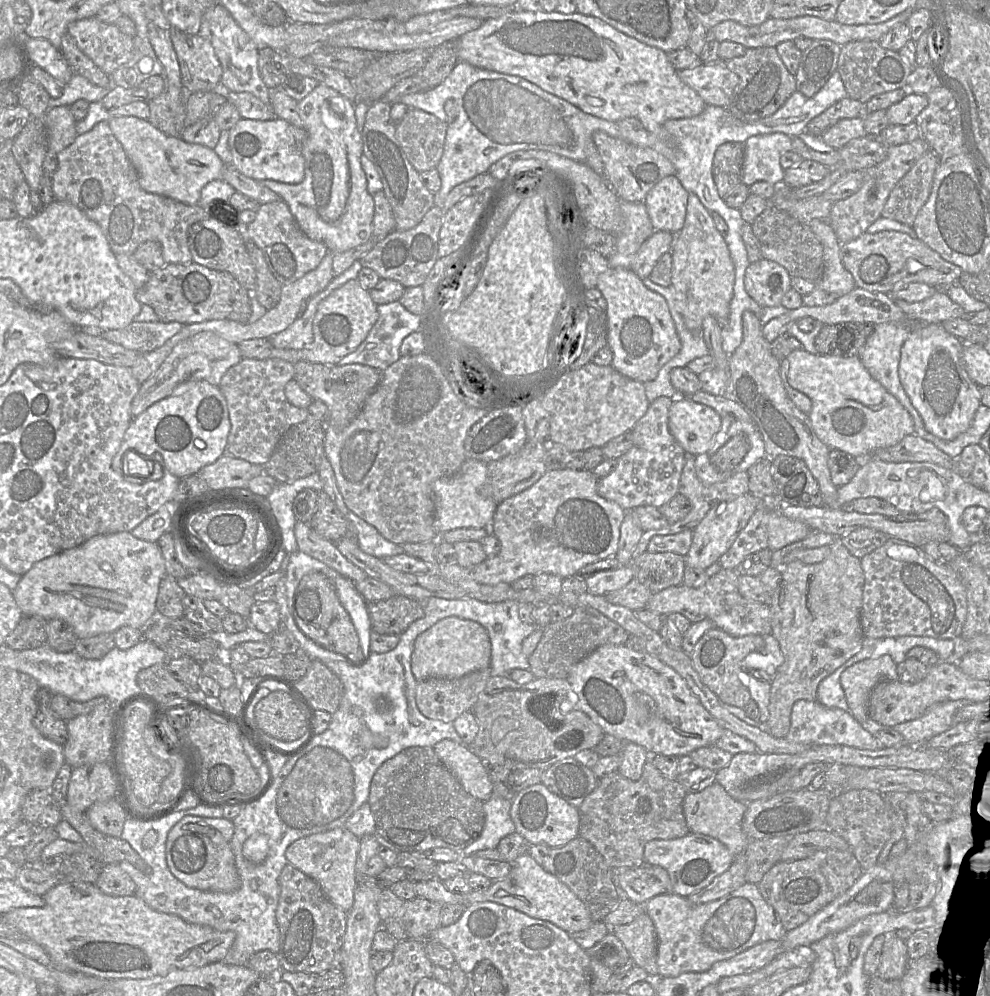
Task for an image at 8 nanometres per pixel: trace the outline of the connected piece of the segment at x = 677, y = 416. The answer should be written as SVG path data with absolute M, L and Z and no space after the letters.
M685 397L674 401L669 410L668 426L686 453L707 453L722 424L722 417L711 407Z

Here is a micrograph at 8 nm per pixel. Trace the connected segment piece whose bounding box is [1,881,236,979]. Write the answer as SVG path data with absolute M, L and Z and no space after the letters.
M62 881L45 895L42 907L25 907L1 916L49 954L57 969L102 979L146 979L165 976L170 971L199 968L221 962L235 940L235 932L218 931L206 925L192 924L180 917L156 911L135 894L110 896L94 883Z

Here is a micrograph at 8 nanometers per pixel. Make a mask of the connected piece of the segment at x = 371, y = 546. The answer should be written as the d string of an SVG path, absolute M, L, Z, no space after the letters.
M346 504L344 506L349 511L348 522L351 522L356 528L358 545L363 552L382 560L404 552L401 545L385 539L375 527L357 516Z

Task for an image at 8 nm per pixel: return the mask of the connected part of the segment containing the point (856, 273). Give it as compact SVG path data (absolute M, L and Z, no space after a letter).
M894 230L863 233L841 246L841 258L857 288L885 294L895 286L908 283L924 283L936 289L948 288L957 284L964 273L959 266L944 260L918 238Z

